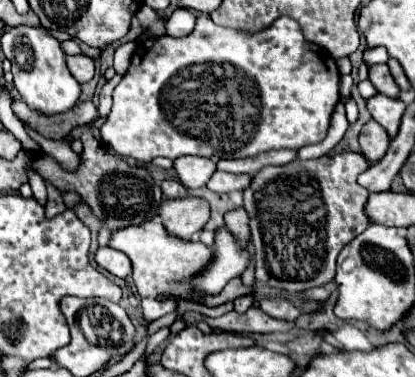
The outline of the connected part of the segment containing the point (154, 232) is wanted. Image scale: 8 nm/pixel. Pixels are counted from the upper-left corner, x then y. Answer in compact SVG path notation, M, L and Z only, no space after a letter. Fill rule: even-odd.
M159 219L147 221L139 227L125 227L121 231L115 231L109 247L123 251L133 263L131 277L141 295L142 314L146 323L176 309L175 300L160 301L157 300L158 295L173 295L173 297L185 299L185 301L193 299L207 307L217 307L221 303L233 301L243 295L255 297L255 287L245 287L241 283L241 277L229 281L229 285L225 285L225 289L221 293L217 293L217 297L197 297L197 293L193 293L193 285L189 285L189 281L193 281L193 277L197 277L197 273L201 273L201 269L205 269L205 265L209 265L209 261L213 261L213 249L199 241L179 241L179 237L173 237L171 233L167 233L167 229L161 225Z

